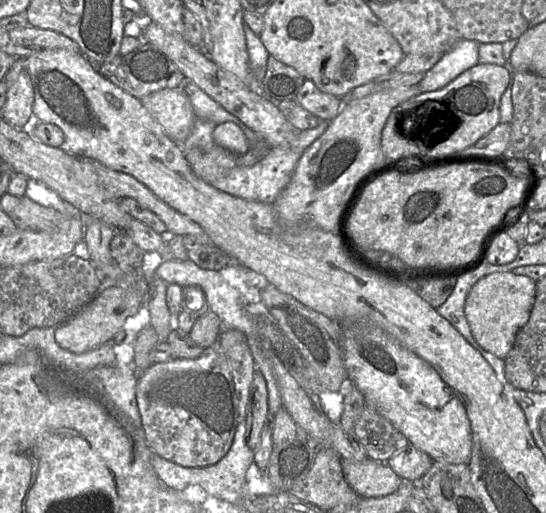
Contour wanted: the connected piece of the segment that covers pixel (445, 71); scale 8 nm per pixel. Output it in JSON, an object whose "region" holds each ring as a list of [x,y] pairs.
{"region":[[[468,39],[458,41],[425,73],[418,84],[421,93],[442,89],[463,72],[479,64],[479,44],[481,43]]]}

